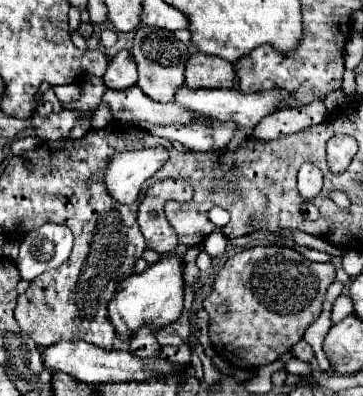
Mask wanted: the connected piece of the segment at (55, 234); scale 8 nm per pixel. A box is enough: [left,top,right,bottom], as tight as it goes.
[16,224,72,280]

